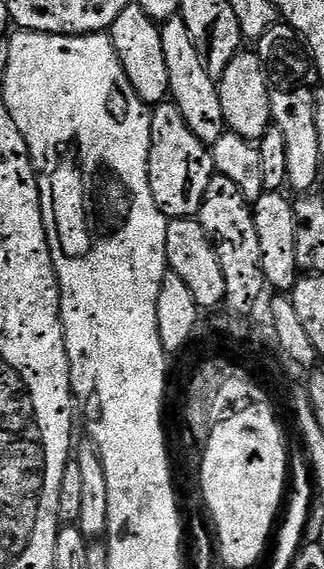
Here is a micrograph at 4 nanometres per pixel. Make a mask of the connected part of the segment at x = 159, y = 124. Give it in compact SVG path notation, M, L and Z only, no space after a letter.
M171 102L155 105L151 109L150 158L148 177L150 194L158 202L158 210L169 220L186 220L200 215L202 198L206 198L206 186L217 175L214 158L209 145L204 144L182 118L182 110Z

